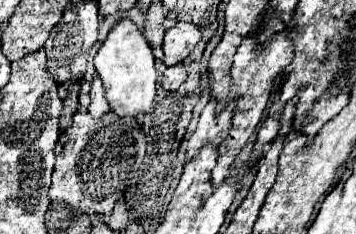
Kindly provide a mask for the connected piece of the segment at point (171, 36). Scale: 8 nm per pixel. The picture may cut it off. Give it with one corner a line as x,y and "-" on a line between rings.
177,22
173,28
165,32
163,38
165,64
175,66
183,62
199,40
201,40
201,30
193,22

